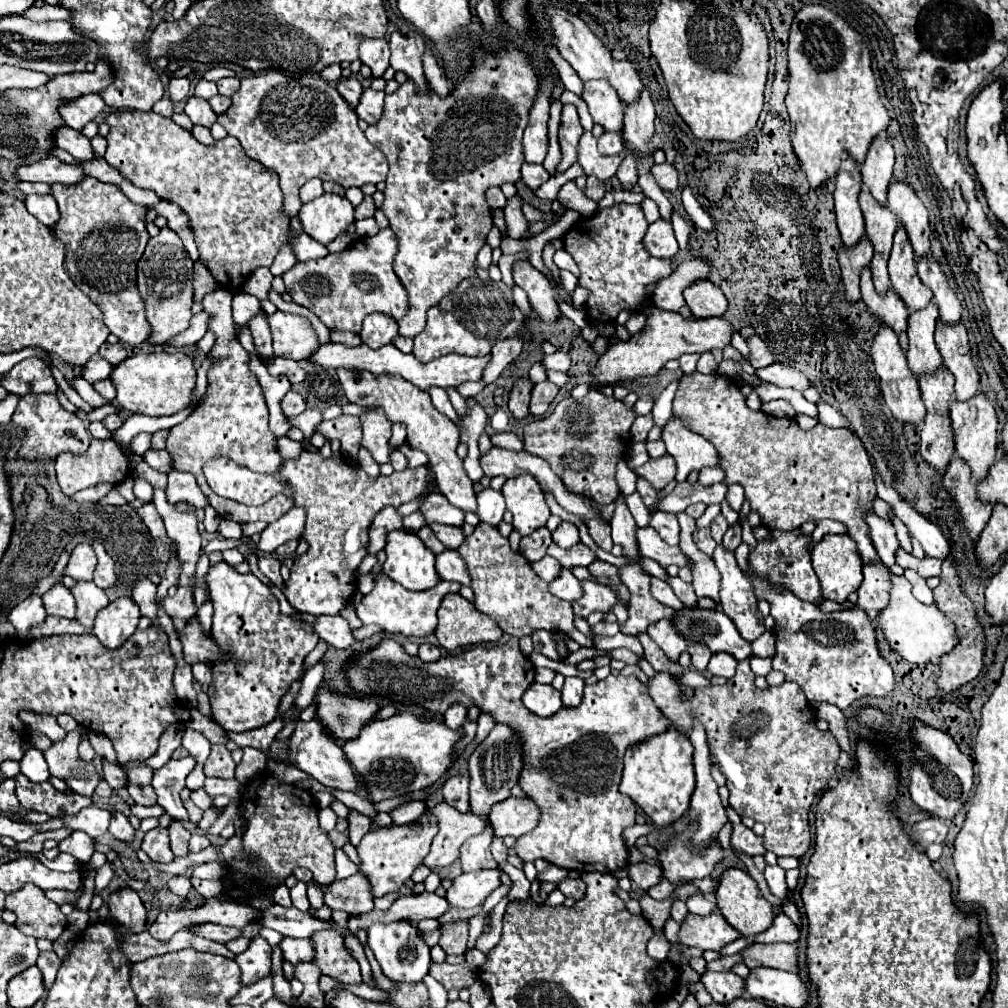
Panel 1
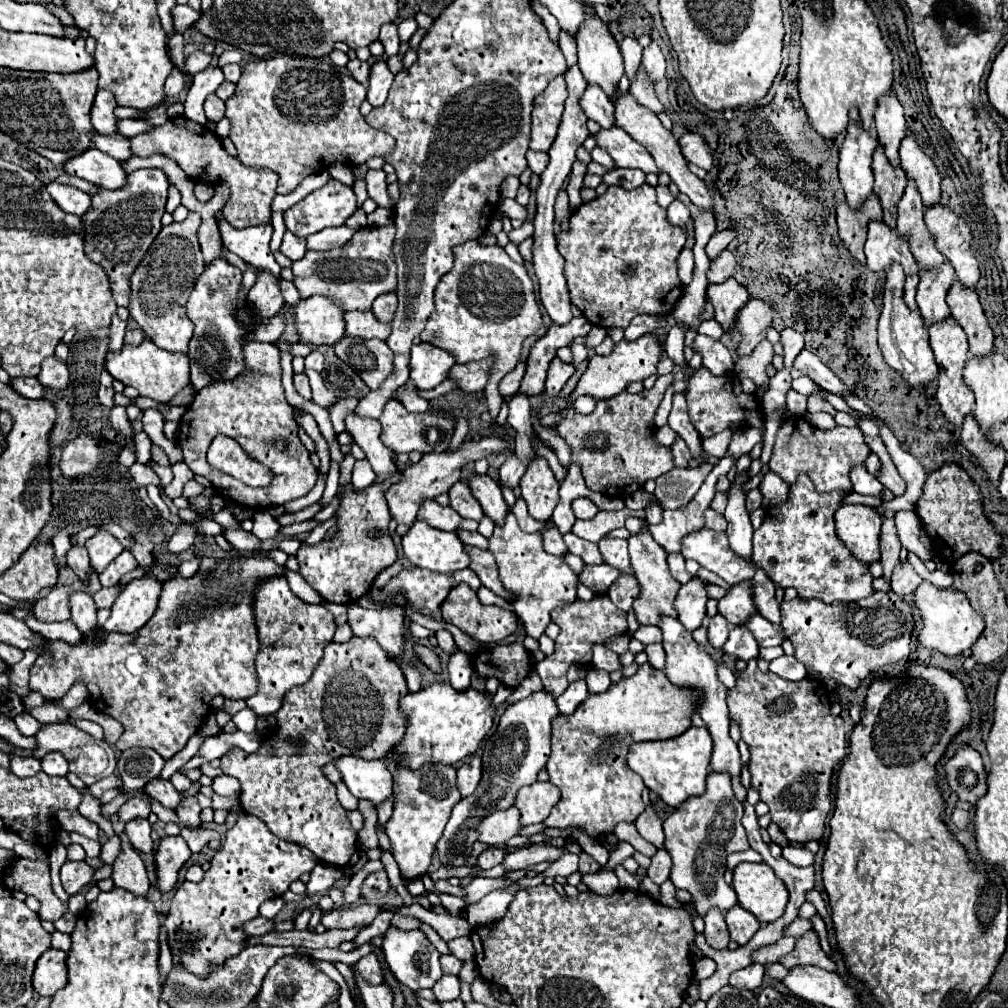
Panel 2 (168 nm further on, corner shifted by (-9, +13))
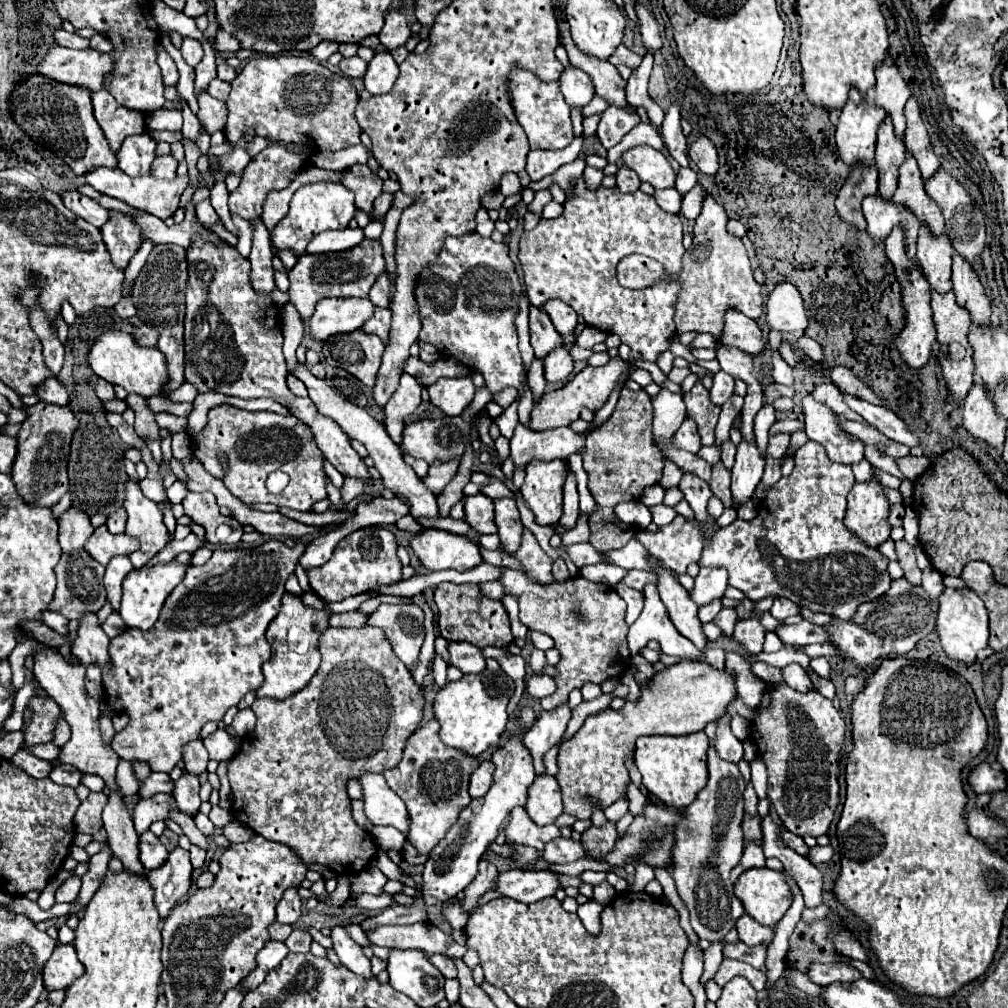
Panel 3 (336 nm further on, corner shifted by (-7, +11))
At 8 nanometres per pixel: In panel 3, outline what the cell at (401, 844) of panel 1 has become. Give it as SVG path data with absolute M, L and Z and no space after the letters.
M431 718L427 724L423 724L409 736L399 766L383 774L389 788L395 790L399 798L407 804L407 810L411 814L411 828L407 832L407 840L421 854L427 854L457 822L459 812L471 804L473 798L469 796L467 786L471 770L475 770L475 766L479 766L477 758L463 754L463 750L451 750L449 746L443 746L439 738L439 722Z

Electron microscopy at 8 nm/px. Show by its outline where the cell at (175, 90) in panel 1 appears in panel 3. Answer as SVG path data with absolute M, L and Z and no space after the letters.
M183 38L181 54L183 54L185 62L195 68L195 66L199 64L199 60L203 58L203 48L201 48L201 44L199 44L197 40L193 40L193 38Z

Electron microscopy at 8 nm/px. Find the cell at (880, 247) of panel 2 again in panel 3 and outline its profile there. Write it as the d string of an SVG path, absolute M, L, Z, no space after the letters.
M877 196L863 198L863 214L867 218L867 232L875 242L883 242L889 232L899 224L905 232L905 244L909 258L915 258L915 242L919 220L907 210L907 206L895 206L895 202Z

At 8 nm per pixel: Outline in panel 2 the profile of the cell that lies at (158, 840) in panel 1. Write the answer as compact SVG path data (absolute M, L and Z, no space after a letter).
M165 836L155 854L157 864L157 886L161 892L169 892L175 882L179 868L189 860L191 850L181 836Z

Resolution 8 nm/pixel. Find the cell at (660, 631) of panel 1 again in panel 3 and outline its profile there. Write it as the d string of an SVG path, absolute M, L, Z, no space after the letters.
M701 566L699 576L695 578L695 588L691 590L691 598L697 606L709 604L715 598L721 598L727 588L727 570Z

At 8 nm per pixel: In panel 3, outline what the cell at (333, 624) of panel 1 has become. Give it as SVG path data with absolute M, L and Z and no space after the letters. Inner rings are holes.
M381 604L371 614L367 624L383 628L389 642L393 644L393 652L397 654L397 658L407 668L413 668L419 662L419 652L425 640L423 620L425 620L423 610L415 604L403 604L403 606ZM409 624L415 626L415 632L409 630Z

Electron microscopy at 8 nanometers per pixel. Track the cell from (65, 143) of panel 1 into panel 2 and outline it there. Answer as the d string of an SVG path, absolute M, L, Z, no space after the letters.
M93 132L91 144L93 144L93 148L99 148L101 152L113 156L119 162L123 162L131 156L129 138L125 138L121 134L117 134L117 136L99 136L99 132Z

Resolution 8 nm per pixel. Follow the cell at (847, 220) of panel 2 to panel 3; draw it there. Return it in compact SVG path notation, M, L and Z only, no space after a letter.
M867 166L867 170L851 170L845 184L837 196L837 212L839 216L865 230L865 218L861 210L861 200L869 194L877 194L877 170L875 166Z

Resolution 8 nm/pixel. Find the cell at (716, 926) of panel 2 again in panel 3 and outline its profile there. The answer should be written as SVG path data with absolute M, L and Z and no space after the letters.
M715 942L709 946L709 950L705 950L705 972L703 972L703 982L711 980L713 974L717 972L717 966L723 960L723 952L721 952L721 942Z

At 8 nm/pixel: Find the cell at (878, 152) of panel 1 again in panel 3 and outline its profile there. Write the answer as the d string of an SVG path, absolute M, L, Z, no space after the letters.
M885 58L883 62L879 62L879 66L875 68L875 104L885 108L887 114L891 114L893 118L893 126L895 126L895 134L903 134L905 132L905 102L911 96L909 90L909 82L903 78L899 66L893 62L893 58Z

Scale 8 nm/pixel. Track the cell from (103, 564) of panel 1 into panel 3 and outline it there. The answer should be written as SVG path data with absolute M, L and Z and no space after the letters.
M115 556L107 564L107 572L103 578L105 590L107 590L107 600L113 608L113 612L119 612L119 602L121 602L121 580L133 570L133 564L129 556Z

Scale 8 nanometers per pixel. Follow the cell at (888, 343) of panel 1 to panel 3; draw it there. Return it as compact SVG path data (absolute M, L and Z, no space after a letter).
M897 226L887 238L885 238L885 250L889 260L895 266L895 274L899 278L899 284L903 288L903 306L907 312L907 324L901 330L901 334L895 340L895 348L901 352L903 360L911 368L921 368L927 364L929 356L935 348L935 326L933 326L933 310L931 310L931 286L927 286L927 278L923 278L923 272L919 270L919 262L907 258L907 248L903 242L903 230Z

